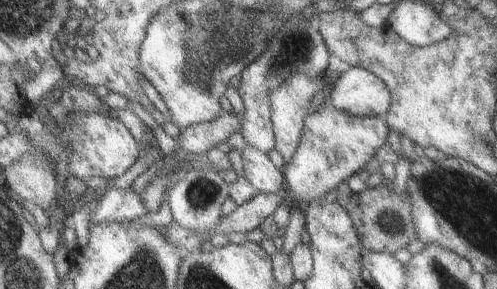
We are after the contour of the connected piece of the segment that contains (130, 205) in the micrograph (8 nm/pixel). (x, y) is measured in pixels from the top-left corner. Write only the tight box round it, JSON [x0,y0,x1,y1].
[89,187,149,226]

